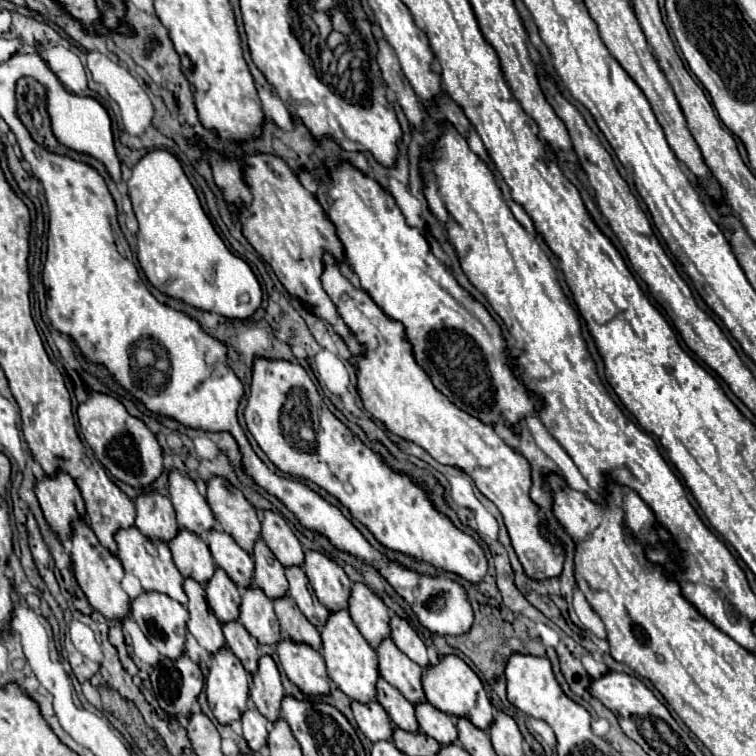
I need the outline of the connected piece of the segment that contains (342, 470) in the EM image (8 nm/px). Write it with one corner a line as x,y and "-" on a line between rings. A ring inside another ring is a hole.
256,358
244,420
258,446
278,470
310,480
336,496
384,548
408,554
418,562
428,562
438,570
454,572
472,584
482,582
486,576
488,562
480,544
458,530
448,516
436,512
426,492
412,484
408,476
384,466
380,456
366,448
326,408
300,364
-
346,486
352,486
352,492
346,492

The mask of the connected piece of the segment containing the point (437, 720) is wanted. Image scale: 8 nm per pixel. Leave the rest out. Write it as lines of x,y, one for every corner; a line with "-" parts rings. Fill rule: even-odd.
422,702
416,706
416,718
418,718
420,730
426,736
434,738
438,744
446,746
446,744
458,742
458,728
454,720
448,714
438,712
430,702

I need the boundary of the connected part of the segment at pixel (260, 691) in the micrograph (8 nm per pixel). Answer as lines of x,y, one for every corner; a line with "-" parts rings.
270,656
260,658
258,672
252,676
252,682
254,686
250,688
250,700
254,708
274,724
280,718
284,686
280,680
280,672

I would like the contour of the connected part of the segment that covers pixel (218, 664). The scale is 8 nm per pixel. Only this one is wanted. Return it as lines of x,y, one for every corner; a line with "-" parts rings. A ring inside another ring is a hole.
228,648
212,656
206,678
206,696
212,714
220,724
240,720
248,708
248,676
250,674

